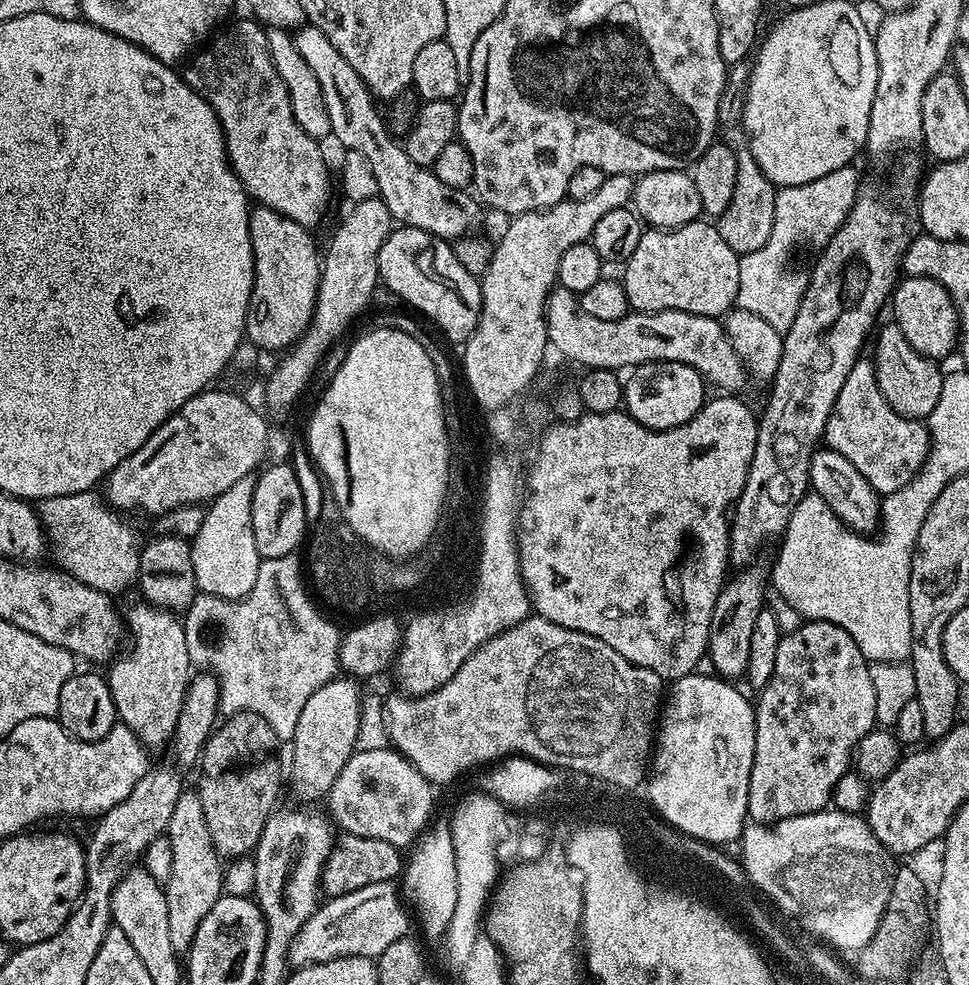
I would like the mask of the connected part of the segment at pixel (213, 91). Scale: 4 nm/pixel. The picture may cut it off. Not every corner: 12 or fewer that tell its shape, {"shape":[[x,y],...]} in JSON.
{"shape":[[265,25],[187,61],[257,205],[316,230],[334,176],[294,118]]}

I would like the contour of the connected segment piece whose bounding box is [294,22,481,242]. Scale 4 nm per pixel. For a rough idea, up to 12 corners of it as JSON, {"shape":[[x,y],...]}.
{"shape":[[311,22],[298,54],[331,139],[362,154],[393,221],[449,242],[481,205],[392,140],[358,70]]}

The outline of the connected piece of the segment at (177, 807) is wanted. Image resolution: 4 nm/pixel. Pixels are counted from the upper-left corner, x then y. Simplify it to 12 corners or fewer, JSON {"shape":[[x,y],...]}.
{"shape":[[199,791],[181,792],[166,835],[170,943],[184,954],[225,891]]}

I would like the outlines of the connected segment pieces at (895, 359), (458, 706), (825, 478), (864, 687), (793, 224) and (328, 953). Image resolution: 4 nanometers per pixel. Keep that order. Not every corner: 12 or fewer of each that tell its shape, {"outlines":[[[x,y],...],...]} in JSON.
{"outlines":[[[895,322],[881,323],[878,390],[899,416],[927,421],[945,373]],[[532,614],[383,701],[433,786],[528,732],[645,783],[662,681]],[[827,446],[808,482],[853,532],[879,529],[881,497],[855,460]],[[825,620],[781,635],[754,704],[749,821],[823,812],[878,724]],[[849,166],[777,191],[774,230],[740,257],[736,308],[781,334],[808,277],[784,267],[819,250],[862,187]],[[391,880],[333,895],[294,942],[293,969],[379,958],[409,935]]]}

